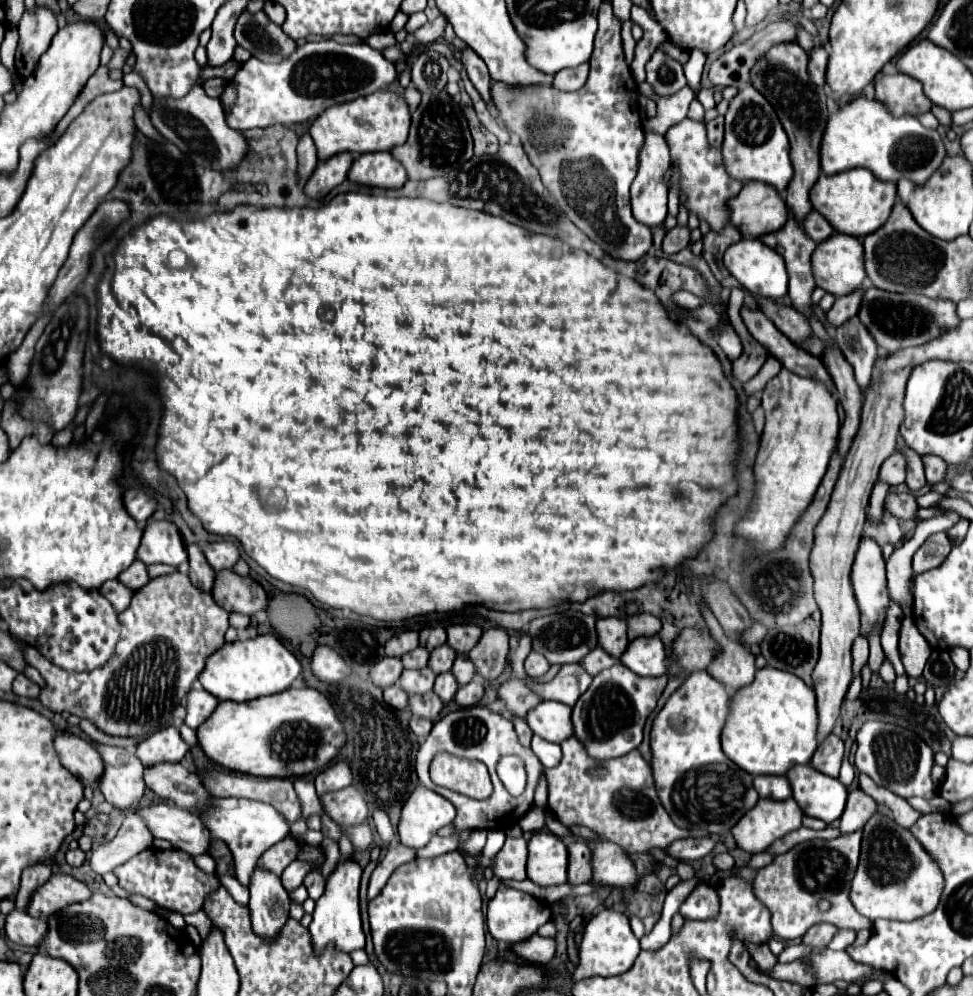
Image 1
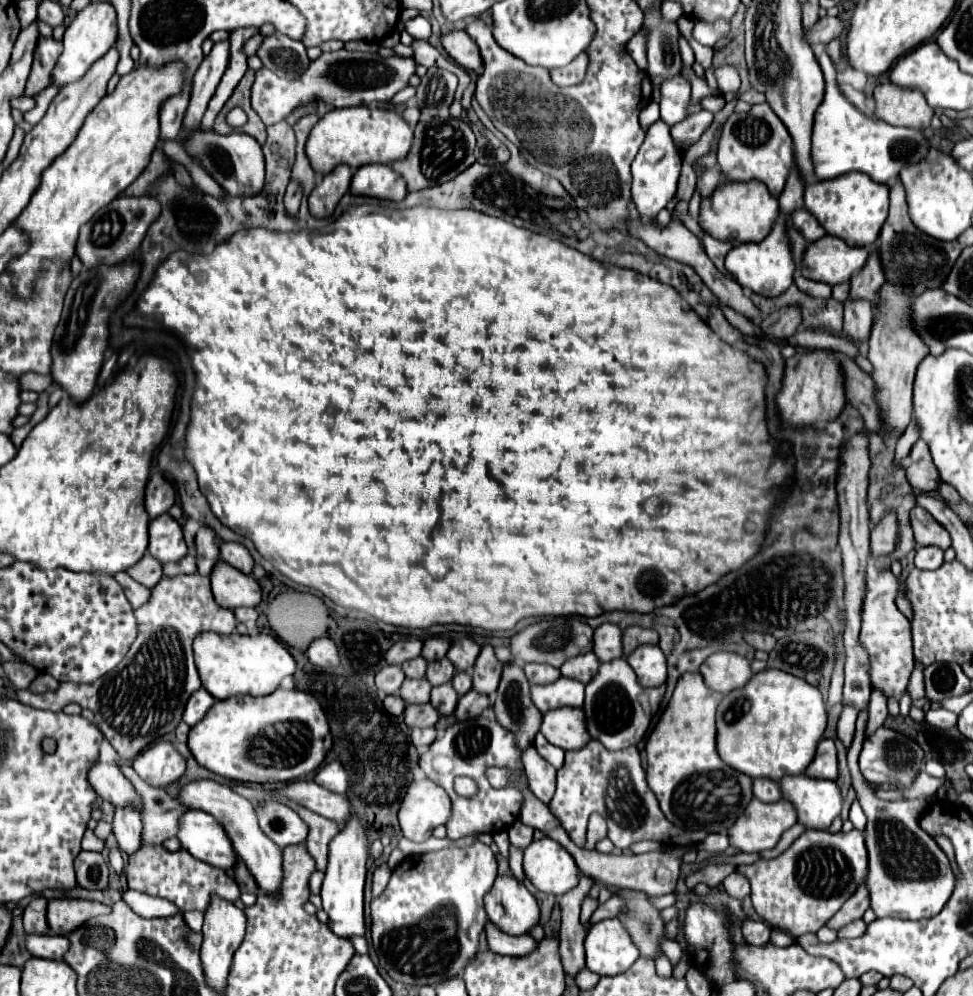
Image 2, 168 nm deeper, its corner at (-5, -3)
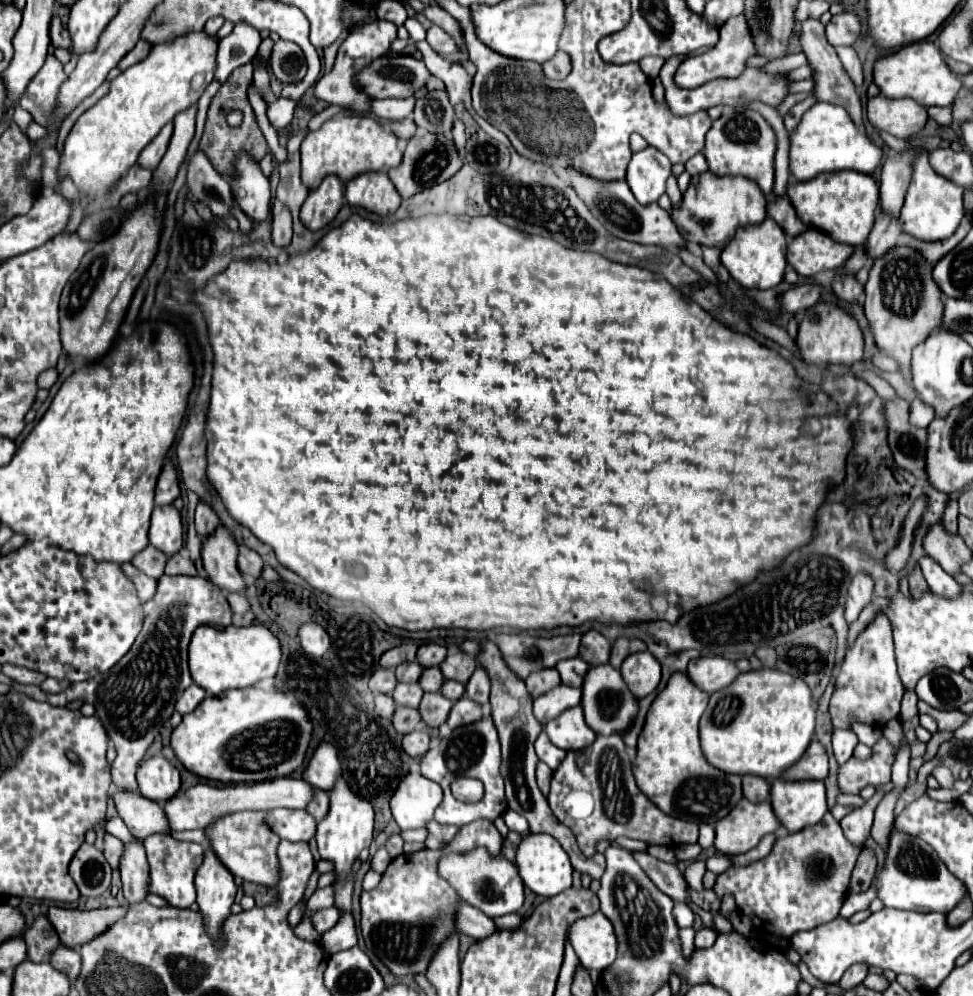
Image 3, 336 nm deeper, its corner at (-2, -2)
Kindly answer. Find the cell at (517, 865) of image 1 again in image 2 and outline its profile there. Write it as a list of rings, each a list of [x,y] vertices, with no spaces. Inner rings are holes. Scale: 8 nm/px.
[[[515,821],[515,823],[511,825],[511,829],[507,829],[507,833],[509,833],[509,841],[511,841],[513,847],[517,847],[517,849],[525,849],[525,847],[531,845],[535,829],[523,825],[521,821]]]

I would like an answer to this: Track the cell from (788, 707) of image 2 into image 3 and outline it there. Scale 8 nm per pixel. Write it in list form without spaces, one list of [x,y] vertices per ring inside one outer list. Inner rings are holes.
[[[760,668],[736,676],[736,682],[714,692],[708,700],[708,708],[700,720],[700,746],[712,766],[728,774],[754,774],[762,778],[780,778],[780,774],[792,766],[808,748],[814,736],[816,710],[812,708],[812,694],[806,682],[786,672]]]

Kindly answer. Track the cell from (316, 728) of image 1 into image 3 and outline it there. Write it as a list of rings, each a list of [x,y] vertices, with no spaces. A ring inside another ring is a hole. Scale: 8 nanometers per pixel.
[[[244,688],[244,690],[226,690],[218,696],[206,696],[200,706],[192,714],[186,714],[182,722],[172,730],[170,746],[176,758],[184,764],[184,768],[200,778],[218,780],[218,782],[262,782],[280,776],[292,774],[298,766],[302,766],[308,742],[312,734],[312,724],[308,720],[302,704],[284,692],[264,692],[260,688]]]

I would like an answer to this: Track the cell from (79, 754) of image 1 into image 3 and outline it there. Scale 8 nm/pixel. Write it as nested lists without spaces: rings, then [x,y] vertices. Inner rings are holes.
[[[112,788],[110,796],[116,802],[120,818],[136,838],[144,840],[152,834],[170,834],[168,818],[164,818],[164,810],[158,802],[148,800],[138,792],[124,792],[118,788]]]

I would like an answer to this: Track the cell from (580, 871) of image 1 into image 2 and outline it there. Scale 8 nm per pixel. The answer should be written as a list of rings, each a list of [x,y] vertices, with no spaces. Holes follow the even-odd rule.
[[[581,875],[579,885],[567,891],[559,899],[561,907],[561,929],[559,929],[559,953],[563,961],[563,969],[569,975],[577,975],[577,971],[585,965],[585,929],[579,923],[579,911],[583,899],[589,895],[591,887],[595,885],[595,879]]]

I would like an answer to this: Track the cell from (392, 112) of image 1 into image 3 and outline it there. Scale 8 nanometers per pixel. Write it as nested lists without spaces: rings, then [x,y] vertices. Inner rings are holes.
[[[336,116],[322,124],[322,128],[308,132],[302,146],[302,184],[308,190],[316,190],[328,174],[336,174],[344,184],[354,178],[354,174],[364,172],[386,172],[402,162],[402,150],[398,148],[398,138],[392,132],[384,132],[380,122],[370,116]]]

